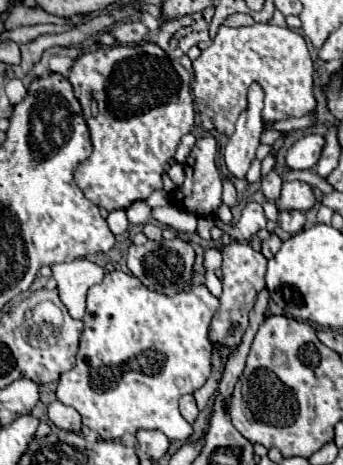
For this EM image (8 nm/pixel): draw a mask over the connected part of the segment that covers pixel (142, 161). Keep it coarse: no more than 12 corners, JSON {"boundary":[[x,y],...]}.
{"boundary":[[156,43],[82,53],[70,85],[106,211],[162,189],[194,129],[190,73]]}

